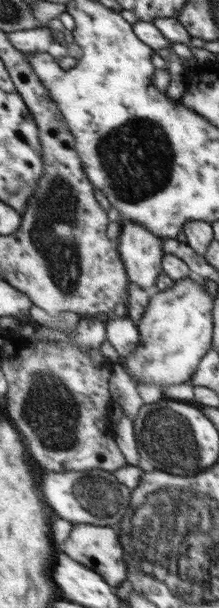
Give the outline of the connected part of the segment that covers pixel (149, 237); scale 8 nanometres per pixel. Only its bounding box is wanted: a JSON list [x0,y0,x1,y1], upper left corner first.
[118,222,164,292]

